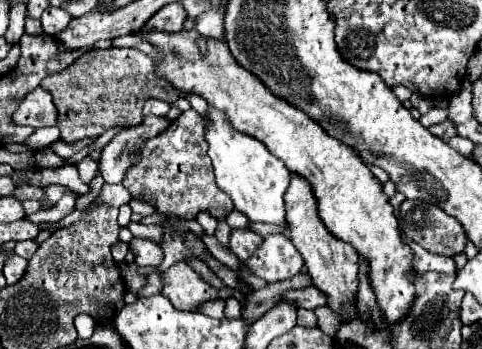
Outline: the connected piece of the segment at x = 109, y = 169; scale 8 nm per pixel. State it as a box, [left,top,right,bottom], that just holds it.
[99,116,171,184]

